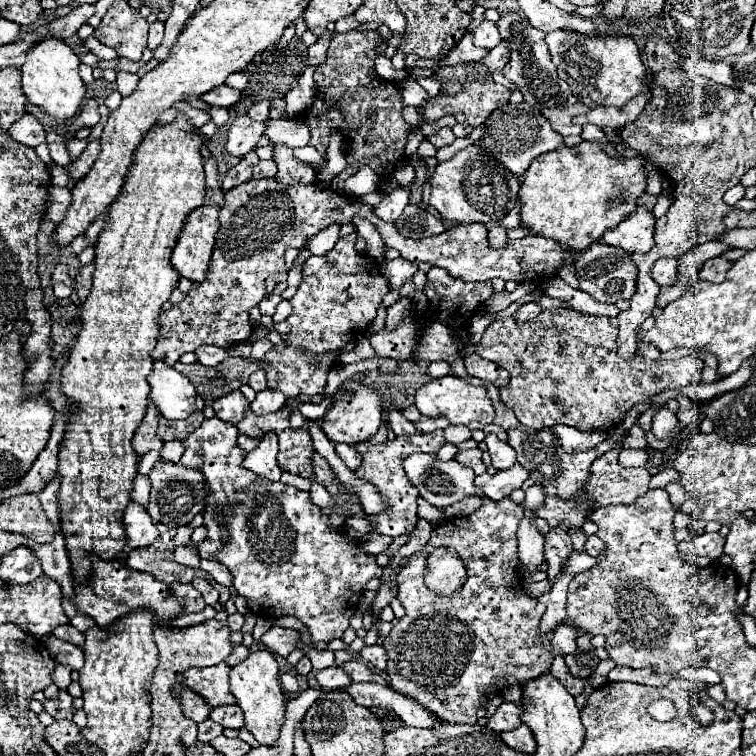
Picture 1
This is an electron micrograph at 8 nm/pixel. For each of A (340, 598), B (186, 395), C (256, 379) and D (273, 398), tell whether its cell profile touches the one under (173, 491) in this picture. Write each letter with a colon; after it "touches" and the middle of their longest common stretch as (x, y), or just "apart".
A: touches (203, 480)
B: apart
C: apart
D: apart

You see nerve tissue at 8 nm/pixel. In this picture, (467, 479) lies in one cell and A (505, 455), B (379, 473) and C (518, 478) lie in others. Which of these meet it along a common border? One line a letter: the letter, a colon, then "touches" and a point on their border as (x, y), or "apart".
A: apart
B: touches (404, 470)
C: touches (475, 483)

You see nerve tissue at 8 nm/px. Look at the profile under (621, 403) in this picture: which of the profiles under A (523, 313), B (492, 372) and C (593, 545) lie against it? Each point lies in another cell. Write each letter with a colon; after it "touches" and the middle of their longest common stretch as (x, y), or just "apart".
A: touches (526, 320)
B: touches (496, 364)
C: apart

